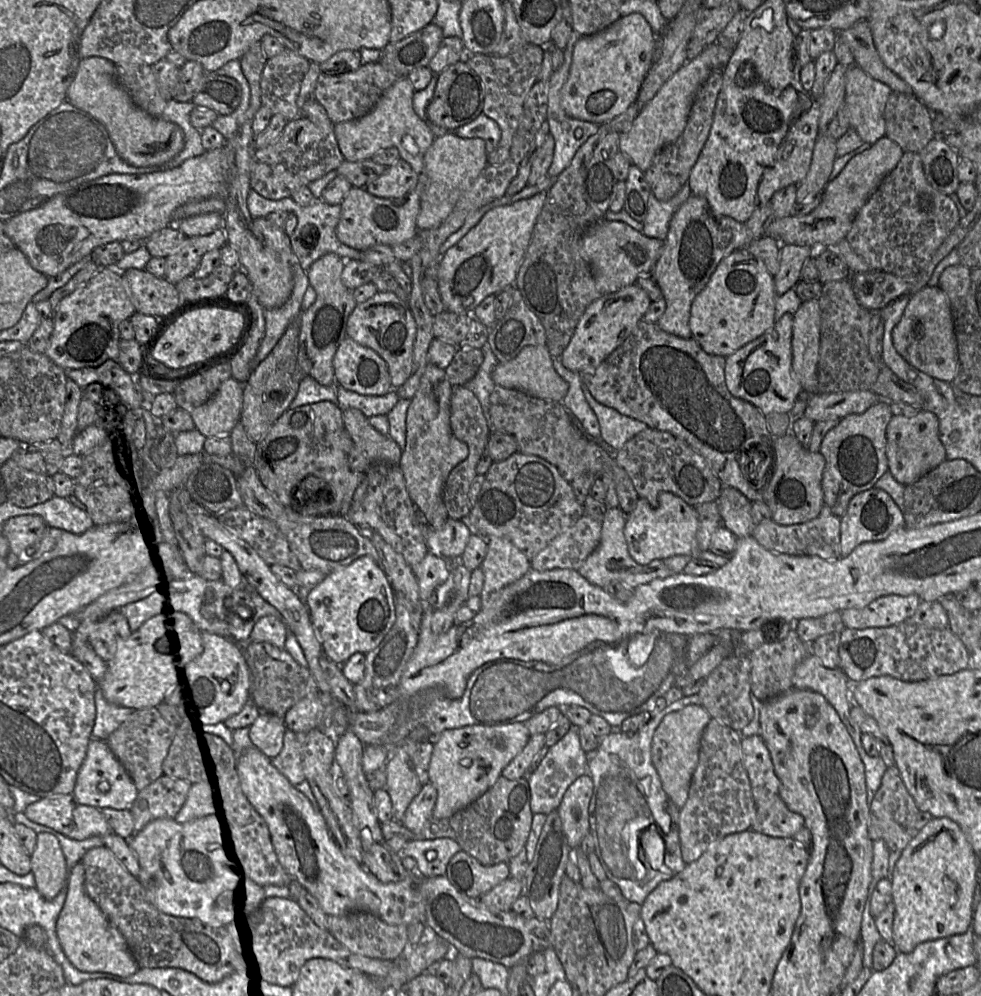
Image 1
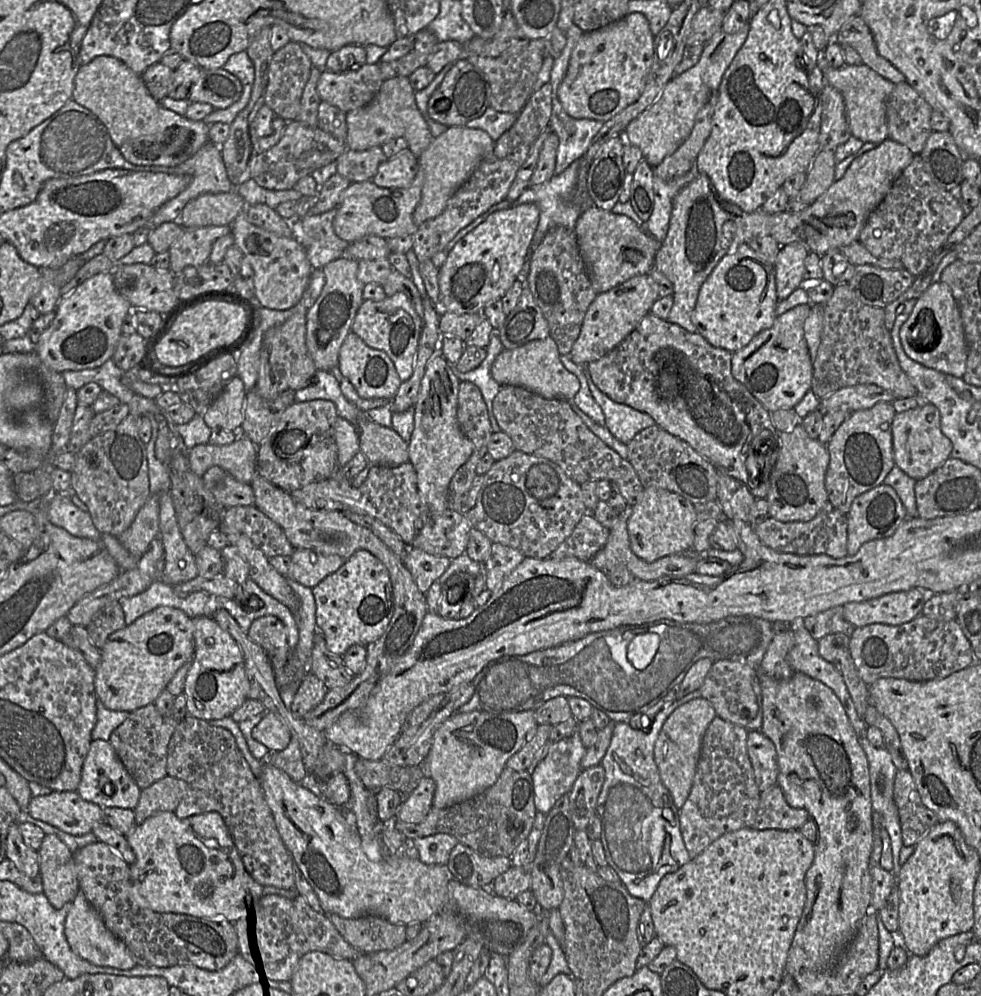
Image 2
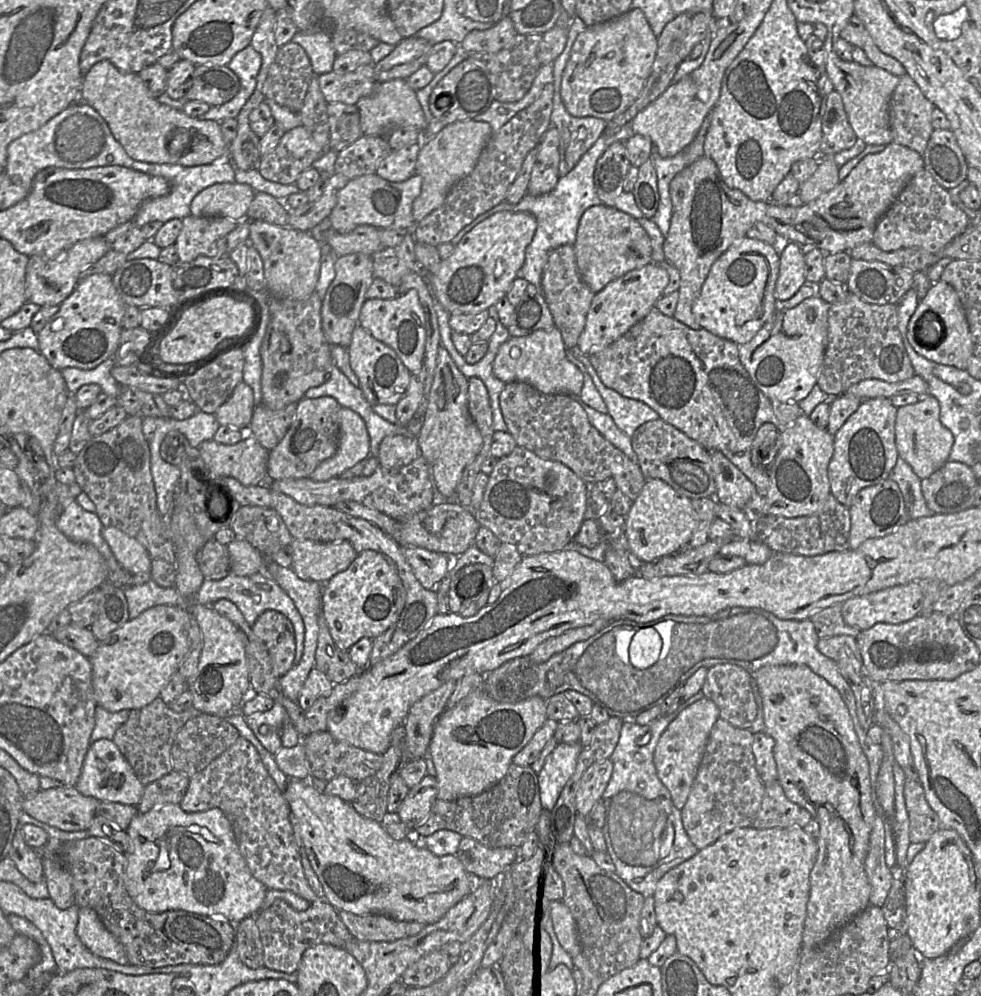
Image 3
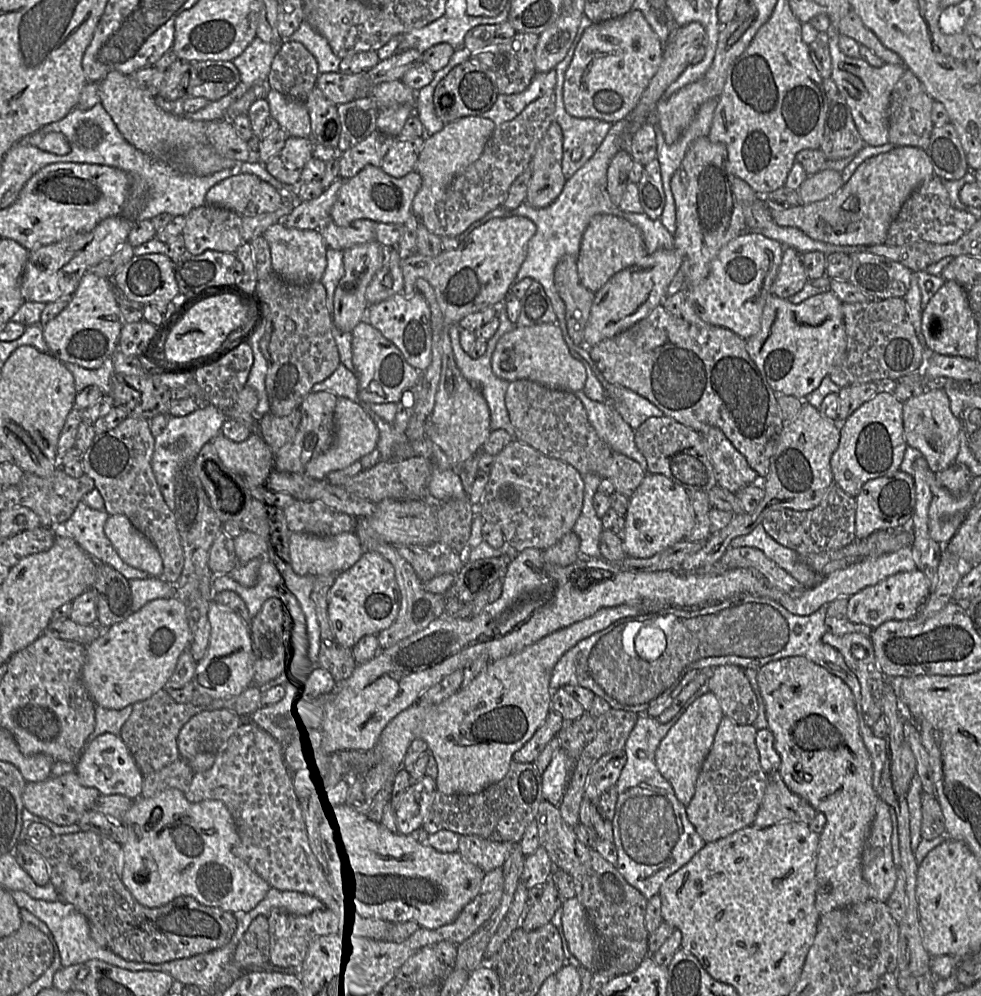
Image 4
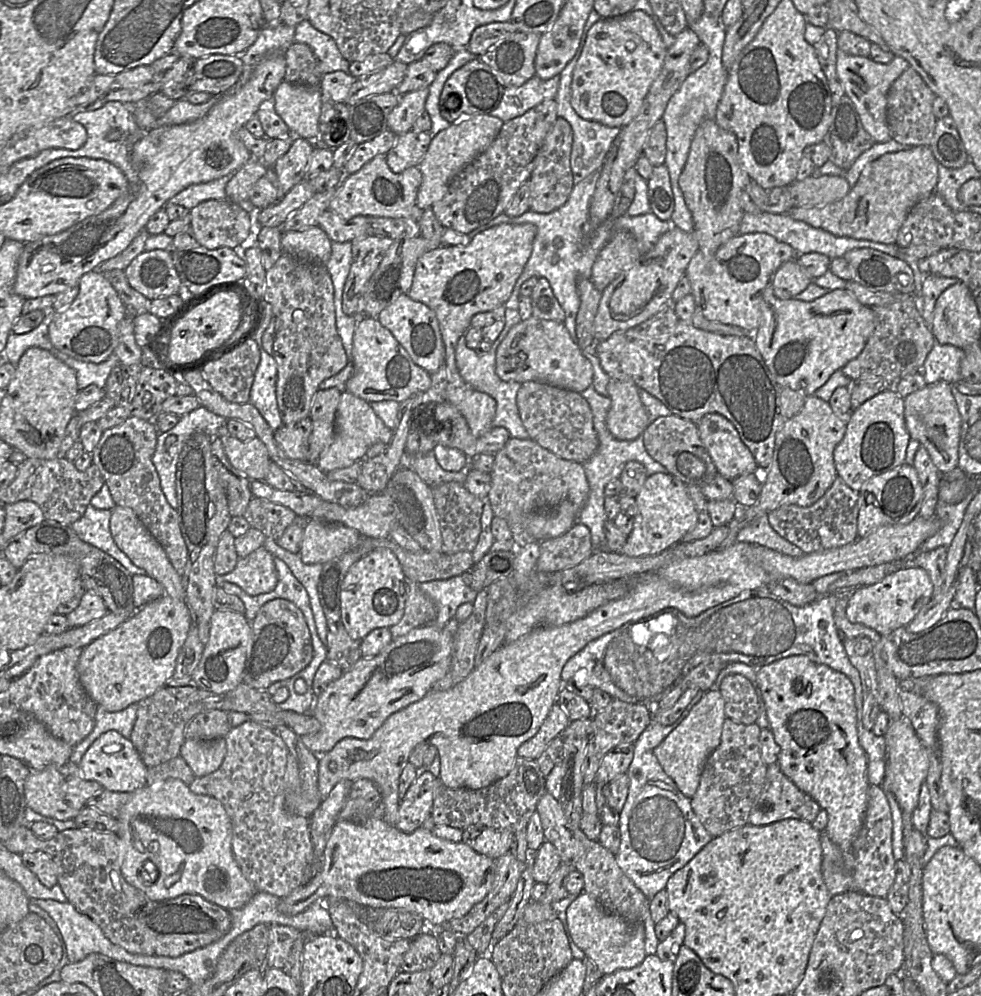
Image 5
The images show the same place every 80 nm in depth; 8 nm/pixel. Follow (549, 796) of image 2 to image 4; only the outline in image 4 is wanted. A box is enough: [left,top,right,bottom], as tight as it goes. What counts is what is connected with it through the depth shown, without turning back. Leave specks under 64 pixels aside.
[541,748,575,806]

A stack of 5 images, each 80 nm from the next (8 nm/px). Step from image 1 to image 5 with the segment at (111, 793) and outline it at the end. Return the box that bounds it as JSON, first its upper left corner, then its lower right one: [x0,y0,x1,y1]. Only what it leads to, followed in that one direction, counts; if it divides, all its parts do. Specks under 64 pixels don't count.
[78,731,148,793]

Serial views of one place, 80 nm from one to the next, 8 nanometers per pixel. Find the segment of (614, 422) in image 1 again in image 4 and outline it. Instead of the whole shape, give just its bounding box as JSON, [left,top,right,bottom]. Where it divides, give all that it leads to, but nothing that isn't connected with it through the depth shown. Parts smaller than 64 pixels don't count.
[578,349,664,430]

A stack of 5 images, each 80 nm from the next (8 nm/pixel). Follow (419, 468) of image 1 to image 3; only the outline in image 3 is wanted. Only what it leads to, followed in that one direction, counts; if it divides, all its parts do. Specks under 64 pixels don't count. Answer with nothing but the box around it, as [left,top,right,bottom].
[417,345,483,498]

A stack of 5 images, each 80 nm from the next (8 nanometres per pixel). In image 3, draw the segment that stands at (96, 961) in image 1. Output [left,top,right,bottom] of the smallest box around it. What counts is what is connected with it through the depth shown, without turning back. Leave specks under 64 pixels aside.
[76,907,128,965]

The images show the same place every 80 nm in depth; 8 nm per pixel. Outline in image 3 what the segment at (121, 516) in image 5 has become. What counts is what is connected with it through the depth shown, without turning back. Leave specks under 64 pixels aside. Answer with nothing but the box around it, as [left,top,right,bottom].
[103,527,151,574]

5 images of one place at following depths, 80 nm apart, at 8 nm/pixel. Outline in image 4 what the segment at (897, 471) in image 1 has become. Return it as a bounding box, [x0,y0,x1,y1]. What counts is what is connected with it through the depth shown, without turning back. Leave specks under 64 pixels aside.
[902,388,961,472]

